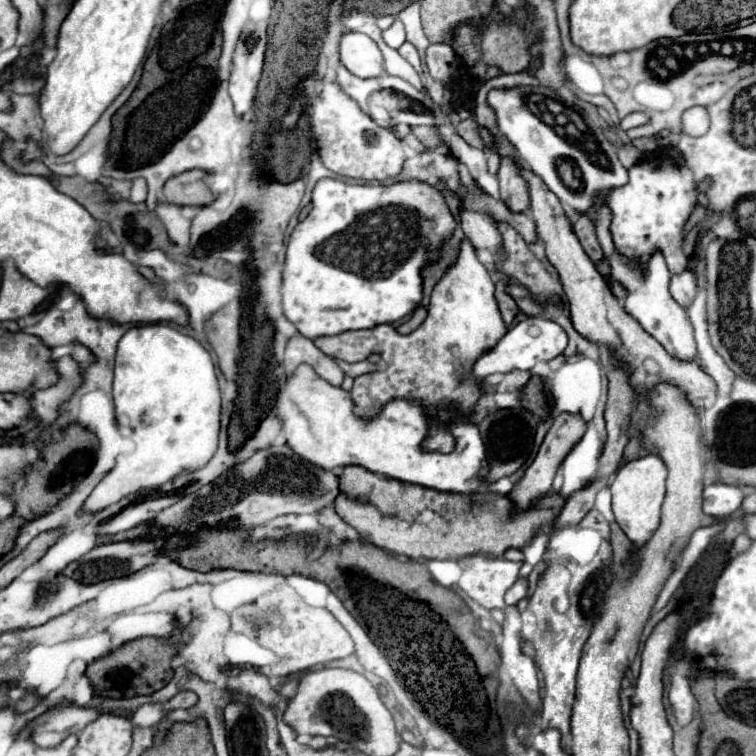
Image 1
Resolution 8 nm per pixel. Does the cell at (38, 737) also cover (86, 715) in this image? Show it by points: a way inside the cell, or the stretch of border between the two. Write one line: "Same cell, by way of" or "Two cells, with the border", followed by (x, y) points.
Same cell, by way of (43, 730)

